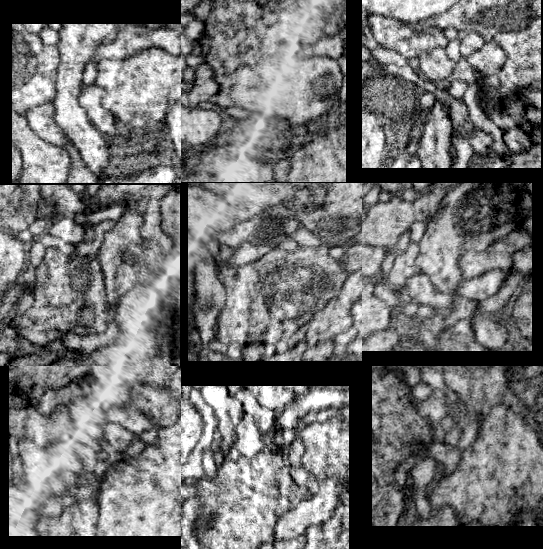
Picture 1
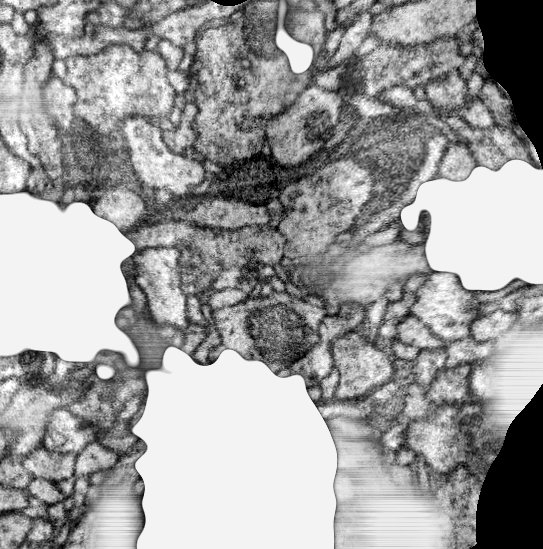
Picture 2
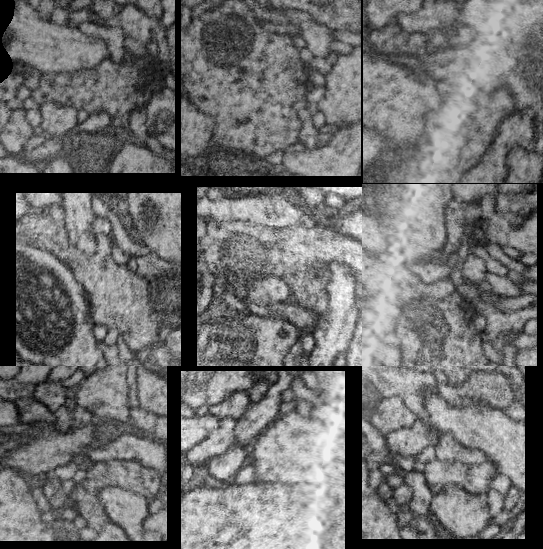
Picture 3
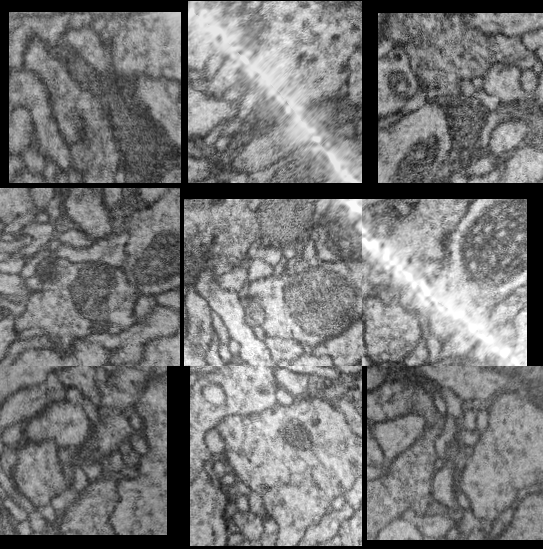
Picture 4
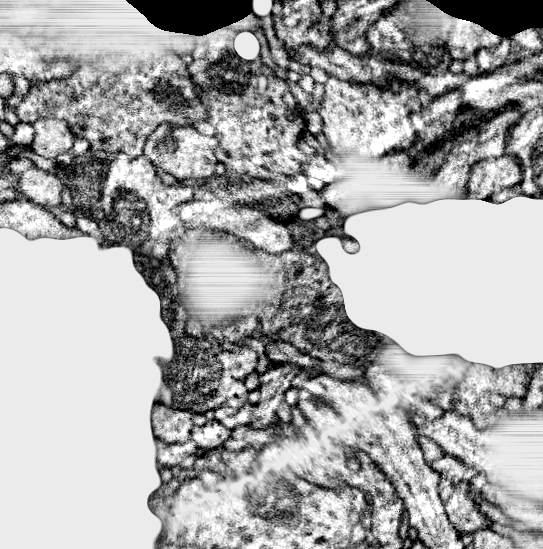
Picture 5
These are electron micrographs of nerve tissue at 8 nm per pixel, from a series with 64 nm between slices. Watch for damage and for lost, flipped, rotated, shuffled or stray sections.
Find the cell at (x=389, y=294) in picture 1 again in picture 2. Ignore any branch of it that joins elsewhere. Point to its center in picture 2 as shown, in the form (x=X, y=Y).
(x=375, y=310)

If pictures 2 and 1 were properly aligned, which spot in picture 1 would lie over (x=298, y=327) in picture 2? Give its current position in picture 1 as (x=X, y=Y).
(x=321, y=281)

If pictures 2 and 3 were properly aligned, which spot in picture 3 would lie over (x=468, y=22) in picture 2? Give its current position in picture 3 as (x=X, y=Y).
(x=36, y=65)

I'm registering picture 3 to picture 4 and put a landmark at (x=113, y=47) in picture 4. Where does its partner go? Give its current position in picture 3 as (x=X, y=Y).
(x=424, y=101)

